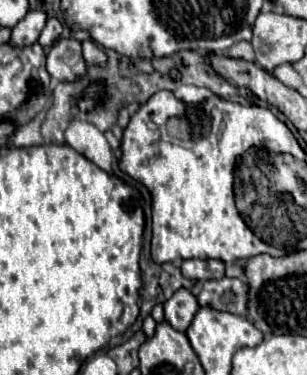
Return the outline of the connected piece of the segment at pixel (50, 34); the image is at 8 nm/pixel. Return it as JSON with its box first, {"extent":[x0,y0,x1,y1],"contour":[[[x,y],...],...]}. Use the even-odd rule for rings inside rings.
{"extent":[38,18,62,48],"contour":[[[50,18],[50,20],[46,22],[40,38],[38,38],[38,44],[40,44],[42,48],[52,46],[52,44],[58,40],[60,34],[62,34],[62,22],[60,22],[58,18]]]}

